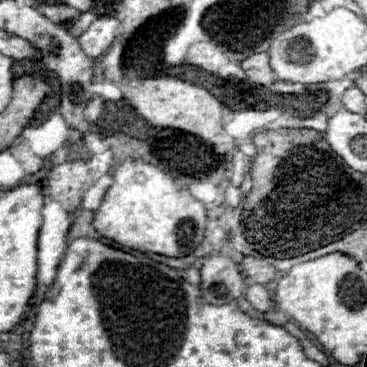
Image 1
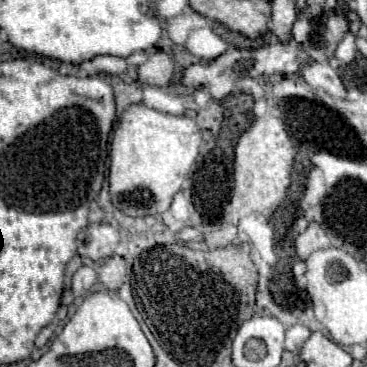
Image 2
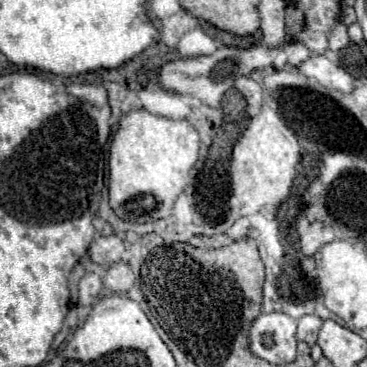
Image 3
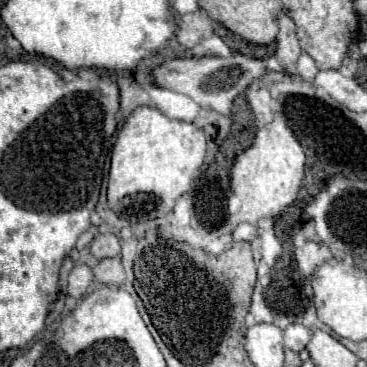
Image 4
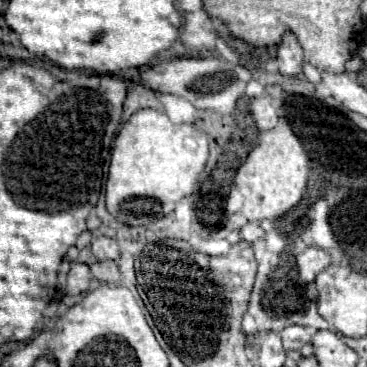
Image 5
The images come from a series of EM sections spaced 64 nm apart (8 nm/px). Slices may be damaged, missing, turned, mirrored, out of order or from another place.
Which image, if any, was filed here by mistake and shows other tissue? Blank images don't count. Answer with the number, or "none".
none

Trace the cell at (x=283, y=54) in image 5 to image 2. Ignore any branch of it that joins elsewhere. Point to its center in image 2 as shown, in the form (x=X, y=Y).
(x=285, y=15)

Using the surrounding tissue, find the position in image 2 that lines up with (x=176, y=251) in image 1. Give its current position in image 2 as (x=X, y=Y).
(x=116, y=189)

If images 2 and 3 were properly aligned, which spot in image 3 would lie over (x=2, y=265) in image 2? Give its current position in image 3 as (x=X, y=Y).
(x=9, y=280)

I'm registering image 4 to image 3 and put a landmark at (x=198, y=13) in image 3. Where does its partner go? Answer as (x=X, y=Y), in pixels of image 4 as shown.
(x=212, y=15)

